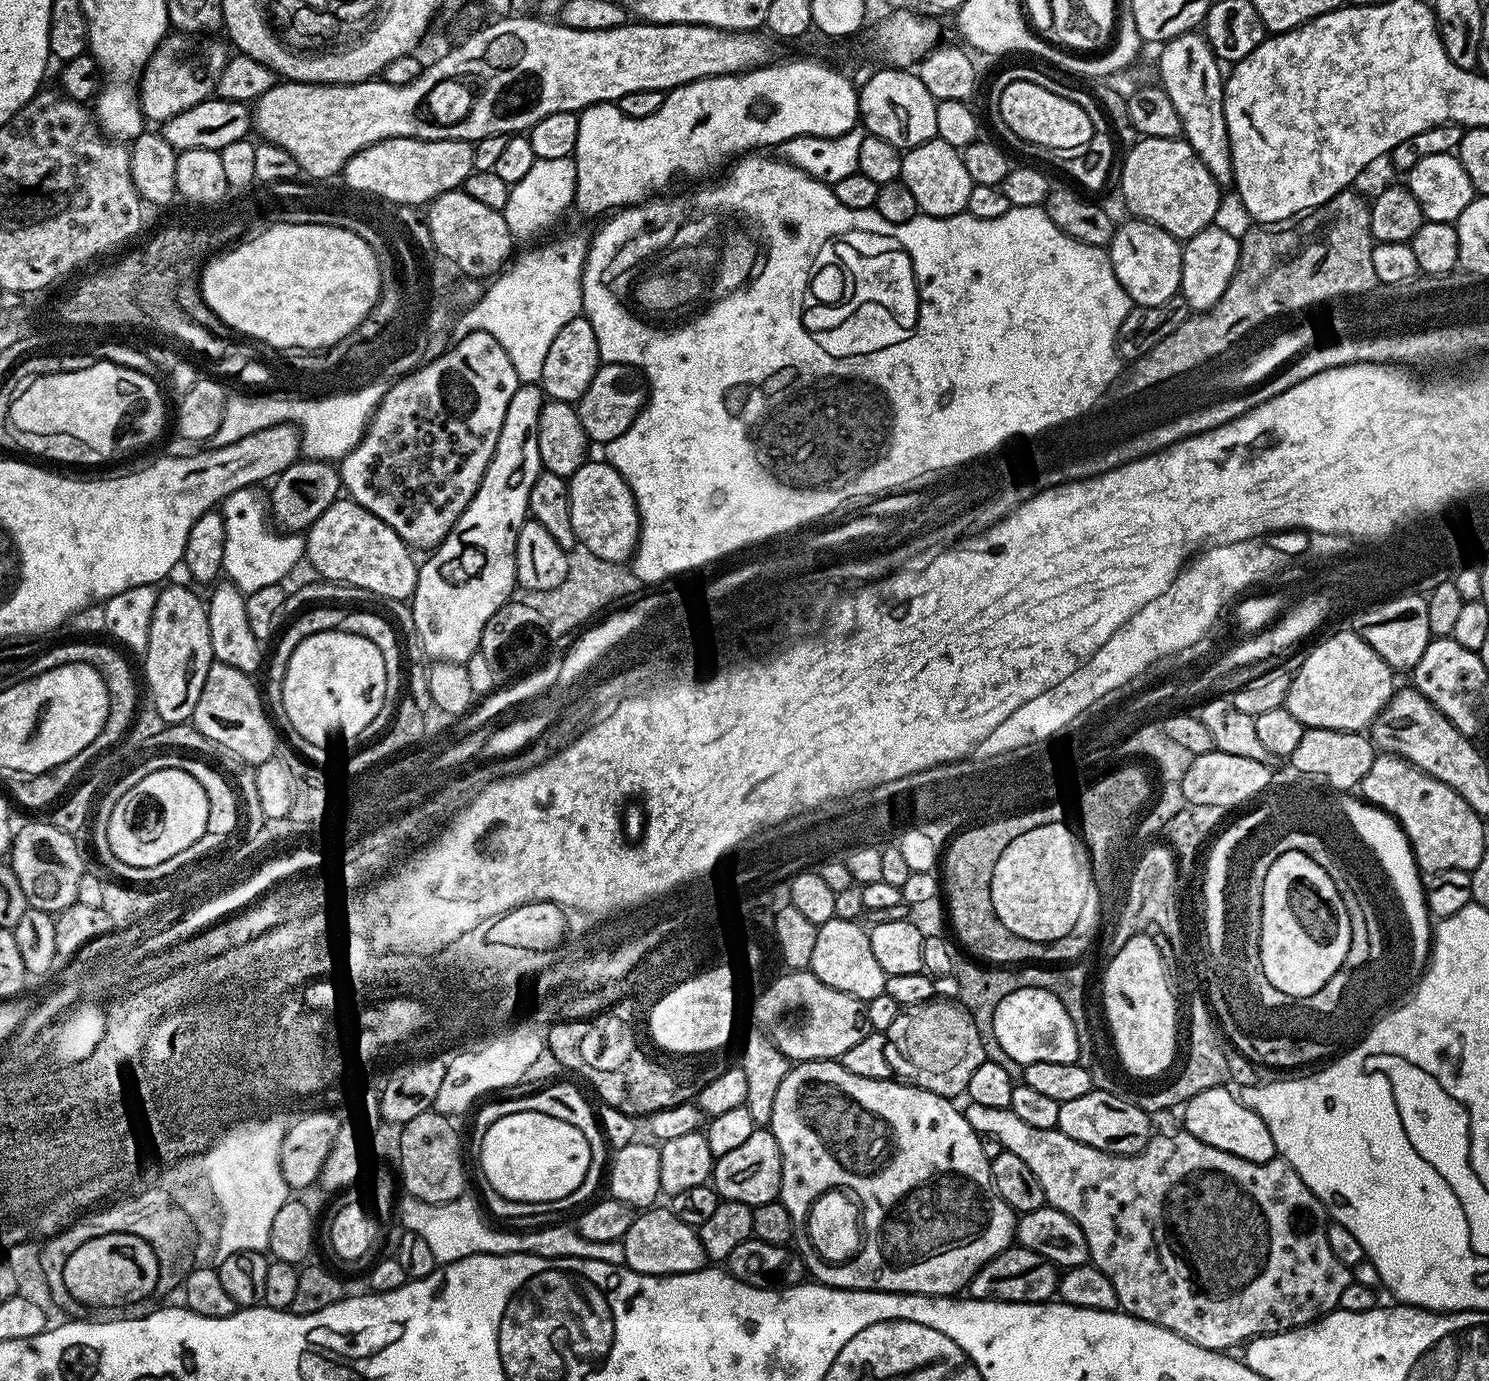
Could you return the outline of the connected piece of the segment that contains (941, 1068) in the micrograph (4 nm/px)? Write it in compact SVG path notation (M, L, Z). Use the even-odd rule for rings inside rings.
M933 998L924 1004L901 1008L887 1032L886 1058L901 1081L949 1098L963 1097L974 1070L986 1059L974 1018L956 1002Z

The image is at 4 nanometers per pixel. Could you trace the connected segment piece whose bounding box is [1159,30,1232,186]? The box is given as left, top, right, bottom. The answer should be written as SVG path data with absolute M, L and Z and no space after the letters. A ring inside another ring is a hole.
M1193 30L1182 34L1178 38L1167 41L1159 49L1160 52L1160 80L1159 83L1170 94L1170 102L1178 110L1178 118L1182 118L1183 139L1188 141L1188 145L1202 158L1206 170L1216 179L1216 183L1221 186L1232 184L1232 159L1230 158L1230 138L1226 130L1226 114L1224 113L1224 82L1225 77L1220 76L1221 61L1217 60L1212 53L1212 47L1204 39L1199 31Z

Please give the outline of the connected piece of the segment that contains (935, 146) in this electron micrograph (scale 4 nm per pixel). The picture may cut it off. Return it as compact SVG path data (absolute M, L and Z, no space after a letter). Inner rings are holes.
M927 140L907 149L902 155L900 179L910 186L910 194L914 194L914 202L918 202L925 216L959 216L970 202L973 182L966 171L961 149L950 146L950 142Z

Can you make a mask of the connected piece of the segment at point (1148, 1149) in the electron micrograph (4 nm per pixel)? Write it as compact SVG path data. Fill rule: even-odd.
M971 1102L965 1105L962 1111L972 1129L980 1133L981 1137L998 1138L1003 1151L1018 1154L1018 1158L1022 1158L1022 1162L1030 1166L1034 1178L1042 1182L1045 1201L1051 1207L1062 1210L1062 1214L1074 1218L1074 1222L1078 1222L1082 1234L1086 1234L1089 1261L1095 1268L1102 1270L1102 1274L1106 1274L1110 1282L1114 1282L1114 1291L1118 1294L1120 1308L1128 1315L1137 1316L1138 1319L1146 1322L1154 1322L1166 1330L1174 1330L1174 1334L1203 1348L1223 1350L1233 1346L1234 1343L1243 1344L1253 1336L1267 1336L1274 1332L1287 1332L1290 1328L1303 1328L1304 1325L1311 1324L1312 1321L1328 1315L1329 1312L1337 1311L1342 1290L1346 1290L1350 1282L1349 1269L1342 1262L1338 1262L1338 1258L1334 1258L1334 1250L1330 1250L1328 1241L1330 1220L1324 1205L1313 1197L1306 1182L1302 1182L1299 1174L1283 1158L1265 1164L1255 1164L1238 1158L1232 1152L1206 1146L1206 1142L1194 1138L1183 1130L1177 1130L1173 1136L1153 1135L1149 1144L1137 1156L1119 1156L1103 1152L1094 1146L1086 1146L1082 1142L1074 1142L1074 1138L1062 1134L1057 1127L1038 1130L1038 1126L1029 1126L1027 1122L1022 1122L1022 1118L1018 1118L1018 1114L1014 1114L1011 1108L978 1106Z

